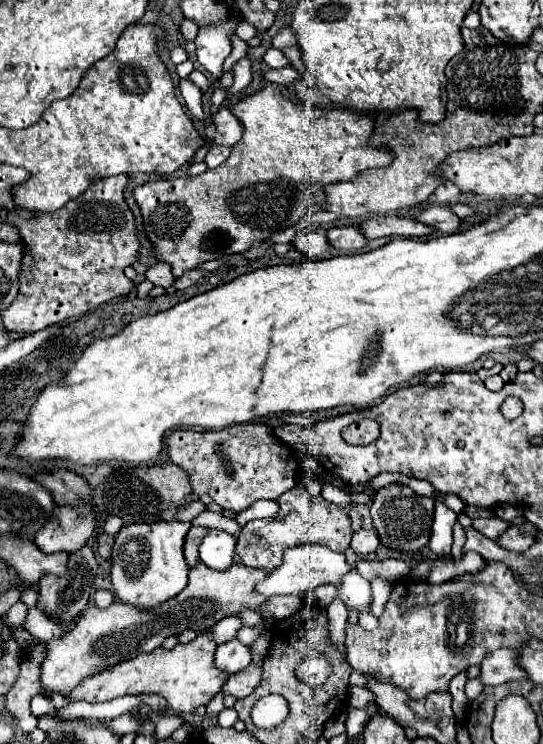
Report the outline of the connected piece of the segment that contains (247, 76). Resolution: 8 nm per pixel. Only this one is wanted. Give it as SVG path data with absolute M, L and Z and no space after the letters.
M242 58L240 62L236 62L234 64L234 84L230 86L230 94L236 94L236 92L240 92L242 88L246 88L248 84L250 84L250 80L252 80L252 72L250 72L250 60L248 58Z

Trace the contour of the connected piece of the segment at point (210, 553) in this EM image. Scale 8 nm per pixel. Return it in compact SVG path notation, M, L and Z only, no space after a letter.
M210 530L200 544L200 562L208 568L224 570L234 562L236 536L224 530Z

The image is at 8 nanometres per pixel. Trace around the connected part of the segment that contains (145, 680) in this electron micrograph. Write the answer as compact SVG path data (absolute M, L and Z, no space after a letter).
M210 630L200 632L192 642L188 644L176 644L172 650L156 648L148 654L138 654L136 658L124 660L98 676L90 676L72 692L74 700L86 700L86 702L108 702L118 696L126 694L160 694L168 700L168 706L174 714L192 714L200 704L208 704L224 686L224 682L230 678L230 674L214 666L214 652L216 642Z

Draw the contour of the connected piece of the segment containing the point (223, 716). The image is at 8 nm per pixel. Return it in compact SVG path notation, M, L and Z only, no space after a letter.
M225 708L218 715L218 724L224 728L231 728L238 720L238 714L234 708Z

